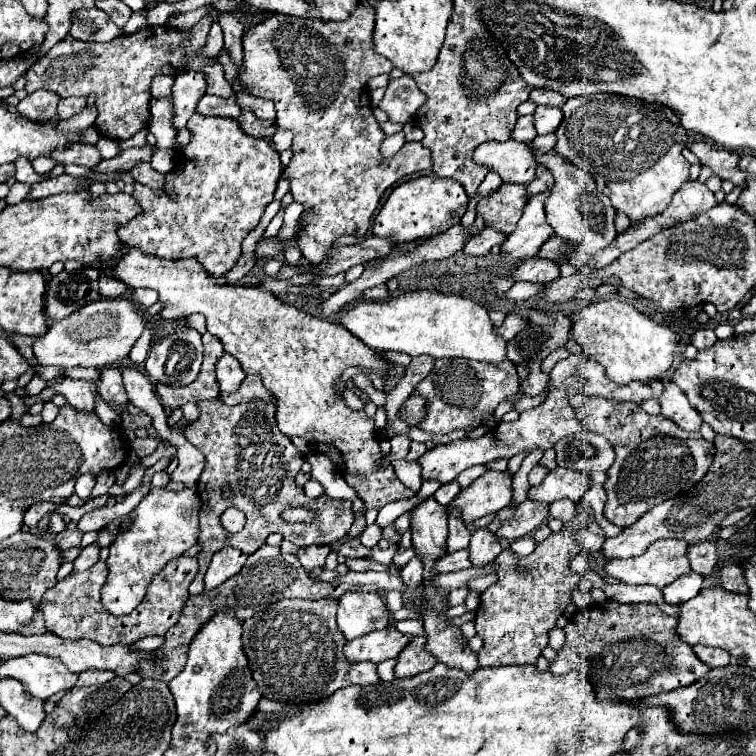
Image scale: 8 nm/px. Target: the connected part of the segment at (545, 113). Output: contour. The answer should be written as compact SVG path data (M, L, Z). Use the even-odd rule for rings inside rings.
M538 106L534 112L534 128L538 136L542 134L552 134L562 122L562 110L560 108L550 108L550 106Z

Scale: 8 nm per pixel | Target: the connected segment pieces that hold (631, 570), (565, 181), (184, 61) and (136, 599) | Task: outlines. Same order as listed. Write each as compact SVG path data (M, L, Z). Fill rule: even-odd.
M656 540L654 544L648 546L648 550L642 556L634 556L634 558L626 558L626 560L612 558L604 564L604 570L608 576L622 580L626 584L652 584L656 588L664 588L666 584L692 572L688 556L686 556L688 546L690 544L686 540Z
M534 152L534 156L536 156L536 162L544 164L554 174L554 188L546 200L548 224L554 228L554 232L560 238L570 242L570 248L572 248L570 264L576 268L582 264L588 264L590 260L594 260L594 254L598 250L610 246L618 238L618 232L614 228L616 210L612 208L608 198L604 198L596 190L596 182L592 178L592 174L580 170L578 166L572 166L570 162L564 162L554 152L550 152L546 156Z
M206 14L190 30L182 32L168 26L144 26L134 34L122 34L112 42L80 42L70 34L58 42L46 56L42 56L28 70L26 92L36 92L40 88L54 90L62 98L94 94L98 98L98 118L94 122L100 136L126 140L138 130L148 126L150 118L150 84L156 74L178 76L184 70L202 70L218 62L216 58L190 56L192 52L204 48L212 16Z
M152 486L150 492L132 512L132 522L126 530L120 530L110 544L110 556L106 560L108 578L102 586L102 604L114 616L130 614L144 598L146 586L152 576L164 566L164 562L178 558L198 540L198 512L200 498L196 488L184 488L180 492L168 492Z

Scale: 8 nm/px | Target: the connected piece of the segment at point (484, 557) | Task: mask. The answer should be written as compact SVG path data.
M478 528L472 534L468 550L470 550L472 564L474 566L484 566L484 564L492 562L502 552L502 546L500 546L494 532L490 532L488 528Z

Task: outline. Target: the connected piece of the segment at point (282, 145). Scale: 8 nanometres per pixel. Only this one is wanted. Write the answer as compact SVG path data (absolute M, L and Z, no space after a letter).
M278 128L276 134L274 134L274 138L272 138L272 144L274 144L274 148L276 148L278 152L284 152L284 150L288 150L290 144L292 144L292 134Z

